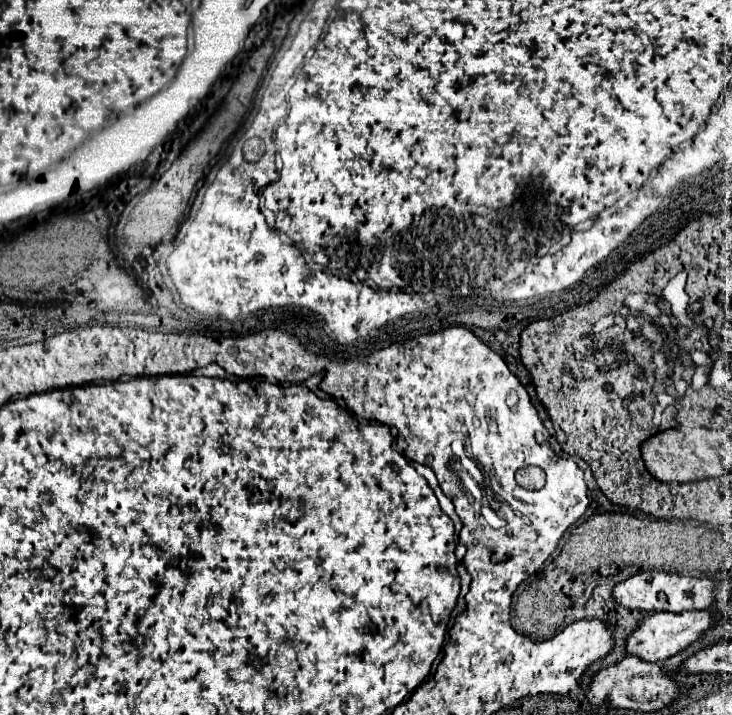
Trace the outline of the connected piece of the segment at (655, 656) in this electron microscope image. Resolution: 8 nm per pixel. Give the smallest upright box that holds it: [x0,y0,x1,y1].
[626,610,716,662]

